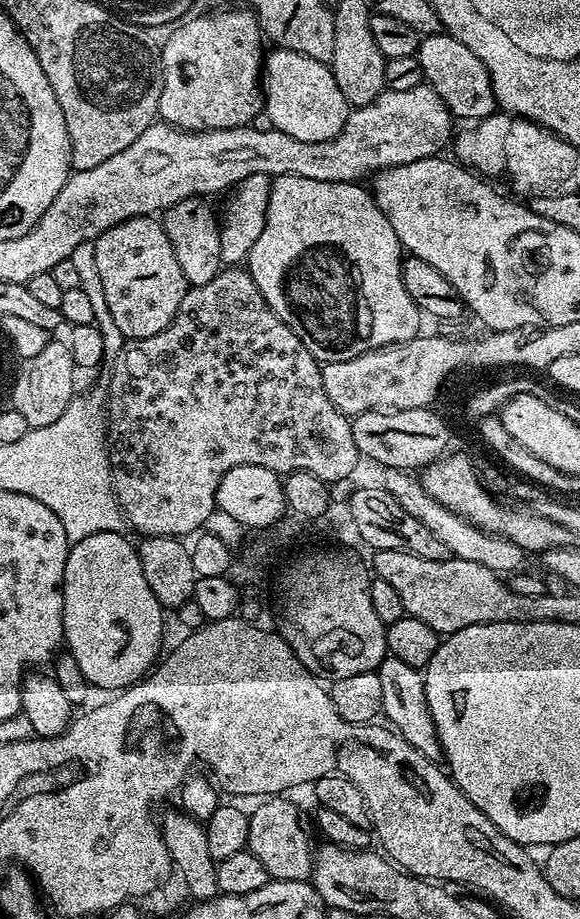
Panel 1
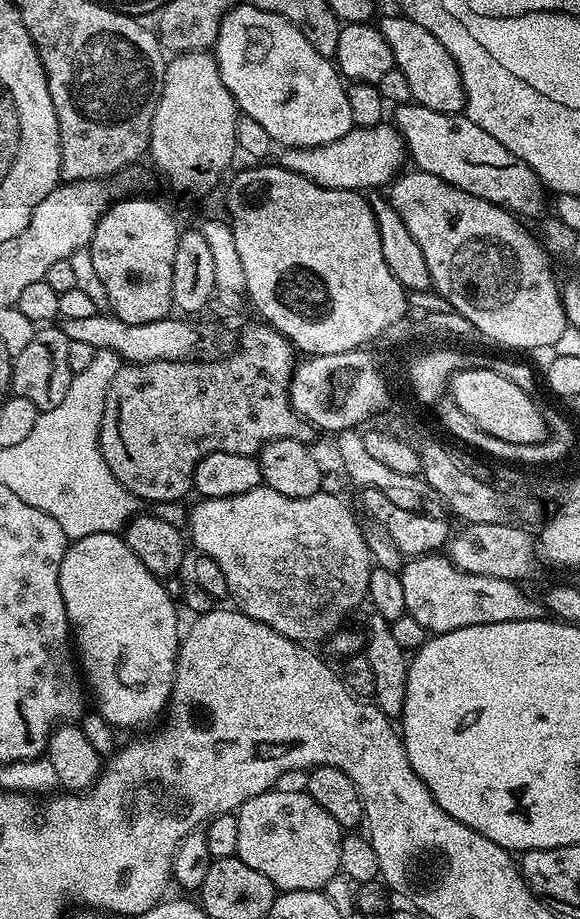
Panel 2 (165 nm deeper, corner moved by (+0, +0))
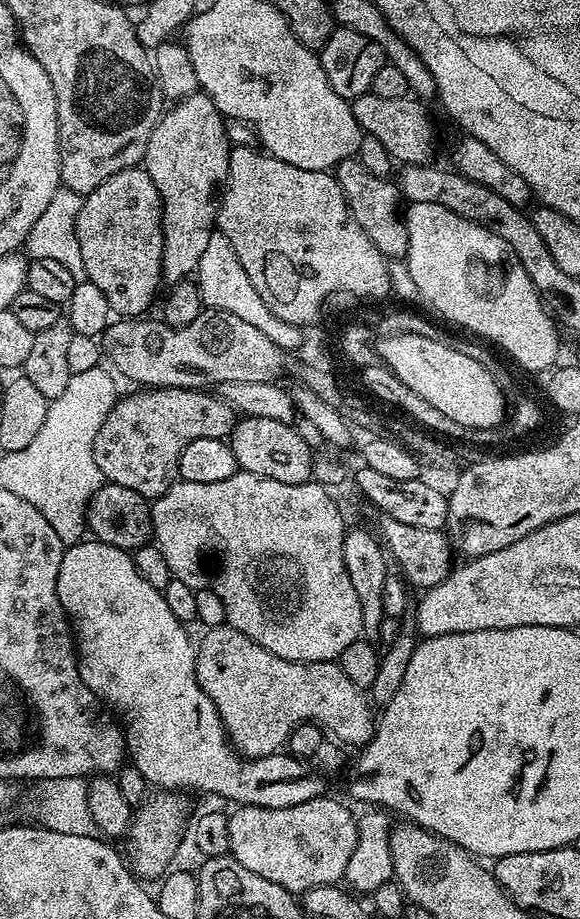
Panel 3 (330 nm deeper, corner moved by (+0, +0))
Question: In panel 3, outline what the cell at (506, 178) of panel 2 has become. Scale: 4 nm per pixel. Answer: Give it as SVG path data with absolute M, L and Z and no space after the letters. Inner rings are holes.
M367 91L351 102L352 113L361 133L378 138L382 146L392 155L393 161L405 164L427 164L436 152L436 128L425 105L411 95L402 98L378 98L378 94Z

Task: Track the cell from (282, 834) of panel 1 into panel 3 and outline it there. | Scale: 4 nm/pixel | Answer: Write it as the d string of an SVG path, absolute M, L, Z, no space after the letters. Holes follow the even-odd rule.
M330 796L281 808L239 805L228 817L230 855L246 870L254 870L258 878L266 878L266 882L274 882L293 894L314 890L314 886L339 885L358 842L357 817L342 801L331 800Z

